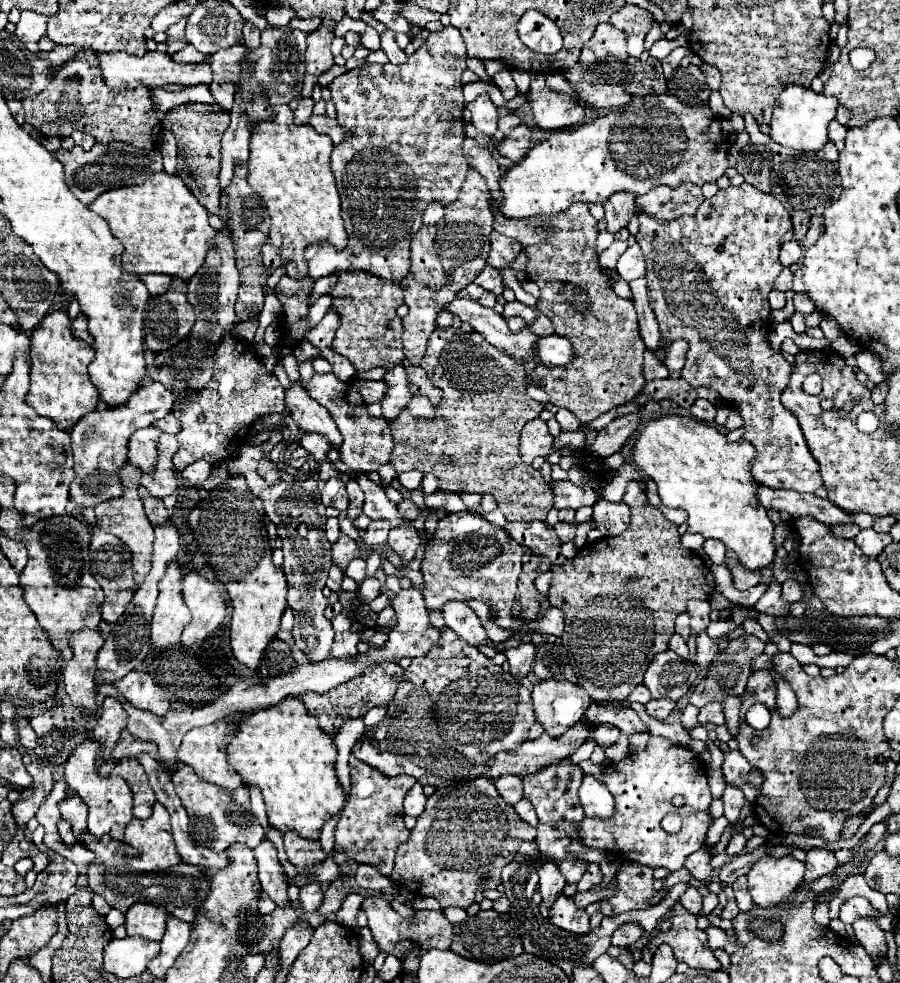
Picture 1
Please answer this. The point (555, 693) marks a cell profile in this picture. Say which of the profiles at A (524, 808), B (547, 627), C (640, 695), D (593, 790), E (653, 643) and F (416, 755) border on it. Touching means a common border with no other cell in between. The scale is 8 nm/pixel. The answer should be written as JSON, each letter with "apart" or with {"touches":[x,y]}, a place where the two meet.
{"A":"apart","B":"apart","C":"apart","D":"apart","E":{"touches":[585,690]},"F":{"touches":[532,704]}}

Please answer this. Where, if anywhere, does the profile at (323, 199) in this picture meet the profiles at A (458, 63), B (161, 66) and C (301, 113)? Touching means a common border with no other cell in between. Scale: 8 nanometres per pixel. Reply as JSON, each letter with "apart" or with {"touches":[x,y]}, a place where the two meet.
{"A":{"touches":[341,215]},"B":"apart","C":{"touches":[299,125]}}

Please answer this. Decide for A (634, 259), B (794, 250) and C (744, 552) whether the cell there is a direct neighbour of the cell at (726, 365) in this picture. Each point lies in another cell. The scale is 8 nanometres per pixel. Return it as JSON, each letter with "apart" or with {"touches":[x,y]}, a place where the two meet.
{"A":{"touches":[644,257]},"B":{"touches":[779,258]},"C":{"touches":[753,460]}}

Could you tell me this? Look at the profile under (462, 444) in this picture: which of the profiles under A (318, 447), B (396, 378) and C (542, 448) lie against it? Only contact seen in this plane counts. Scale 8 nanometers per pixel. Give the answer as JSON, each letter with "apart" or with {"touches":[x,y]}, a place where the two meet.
{"A":"apart","B":{"touches":[398,415]},"C":{"touches":[519,442]}}

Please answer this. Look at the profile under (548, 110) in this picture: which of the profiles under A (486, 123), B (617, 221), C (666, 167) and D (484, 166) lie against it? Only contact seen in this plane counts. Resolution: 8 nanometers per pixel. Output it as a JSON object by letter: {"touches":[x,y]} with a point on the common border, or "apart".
{"A":"apart","B":"apart","C":{"touches":[568,127]},"D":"apart"}

